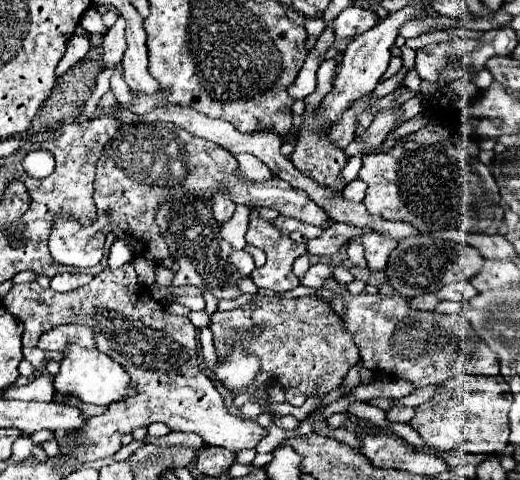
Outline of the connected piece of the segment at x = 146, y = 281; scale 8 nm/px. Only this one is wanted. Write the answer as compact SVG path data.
M136 256L134 260L132 260L132 264L134 264L134 268L136 268L136 274L138 274L138 278L140 278L140 284L144 284L146 288L150 288L152 284L154 284L154 270L156 270L156 266L150 262L150 260L146 260L144 256Z

